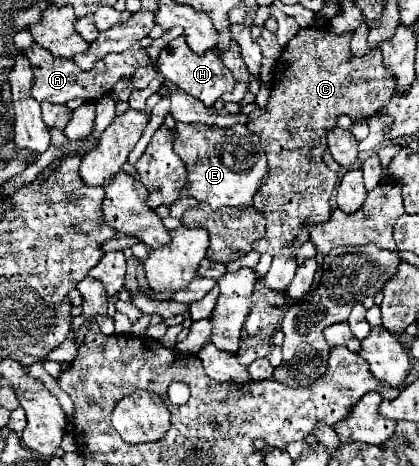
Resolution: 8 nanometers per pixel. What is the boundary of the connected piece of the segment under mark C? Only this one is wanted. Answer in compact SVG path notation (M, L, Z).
M302 28L276 60L268 112L248 122L248 128L260 138L270 168L254 196L254 206L266 218L266 236L252 244L258 254L280 256L286 246L296 254L308 242L310 228L328 220L338 174L328 170L322 160L326 132L336 126L340 114L352 120L370 118L396 90L396 80L384 68L380 48L358 58L350 52L350 40L352 32L334 34L328 28Z

